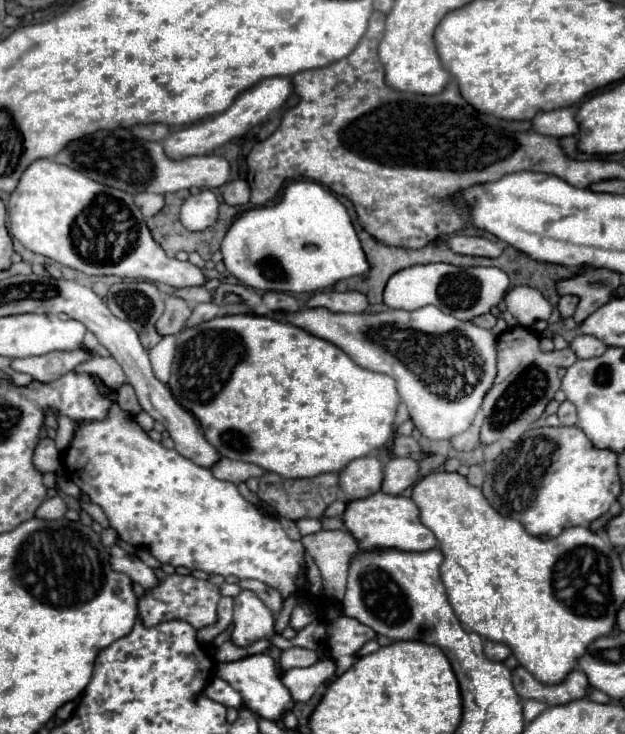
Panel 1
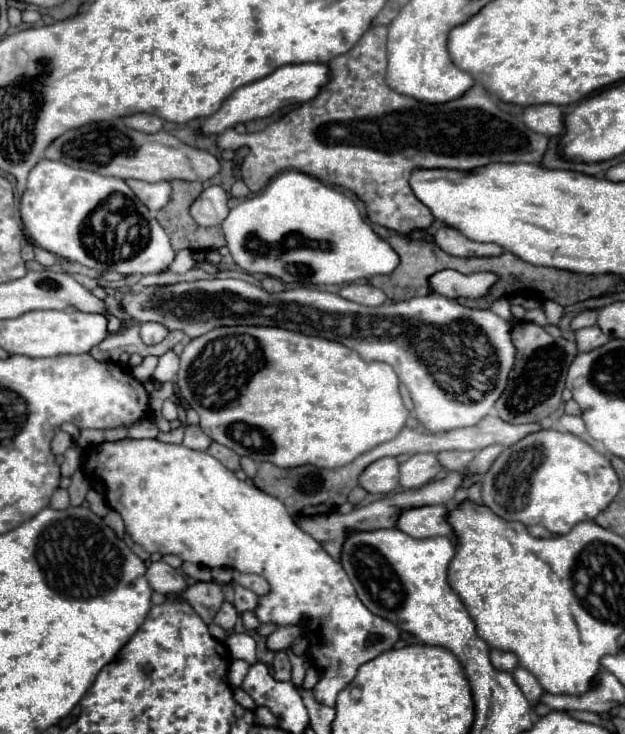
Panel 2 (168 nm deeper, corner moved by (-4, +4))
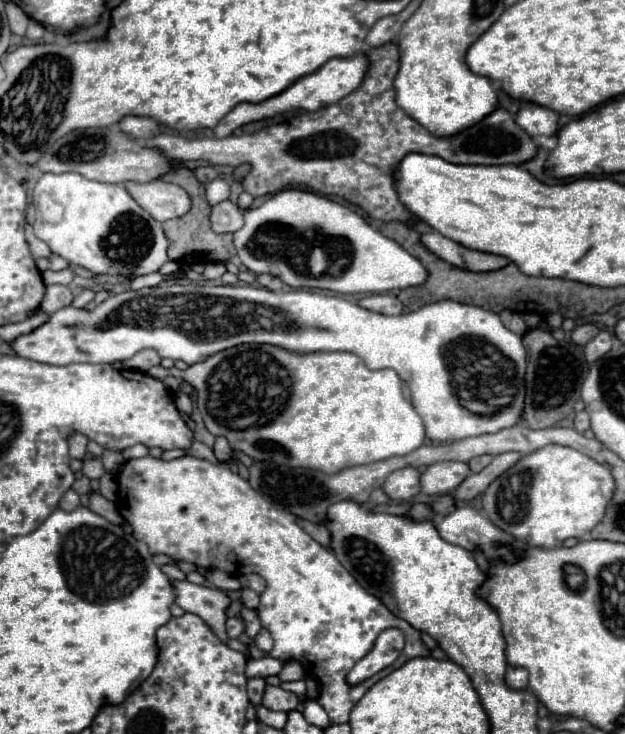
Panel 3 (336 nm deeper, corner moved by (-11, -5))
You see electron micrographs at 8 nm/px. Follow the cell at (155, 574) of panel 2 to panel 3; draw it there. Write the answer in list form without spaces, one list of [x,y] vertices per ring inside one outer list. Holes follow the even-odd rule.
[[[175,581],[173,585],[177,589],[175,603],[187,613],[201,617],[207,623],[207,627],[225,643],[229,639],[225,633],[227,609],[231,605],[229,595],[221,589],[195,585],[189,581]]]

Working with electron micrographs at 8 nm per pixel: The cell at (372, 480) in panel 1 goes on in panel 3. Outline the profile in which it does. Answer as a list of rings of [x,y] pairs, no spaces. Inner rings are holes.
[[[405,467],[405,469],[399,469],[399,471],[393,471],[385,485],[383,485],[383,491],[389,495],[389,499],[393,501],[407,501],[407,499],[413,499],[415,495],[421,493],[421,483],[419,483],[419,469],[415,467]]]

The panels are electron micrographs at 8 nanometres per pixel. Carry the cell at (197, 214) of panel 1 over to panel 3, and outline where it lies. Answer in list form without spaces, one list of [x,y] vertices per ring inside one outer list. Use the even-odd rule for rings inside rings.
[[[223,201],[211,211],[211,227],[215,233],[235,233],[243,227],[243,211],[231,201]]]

